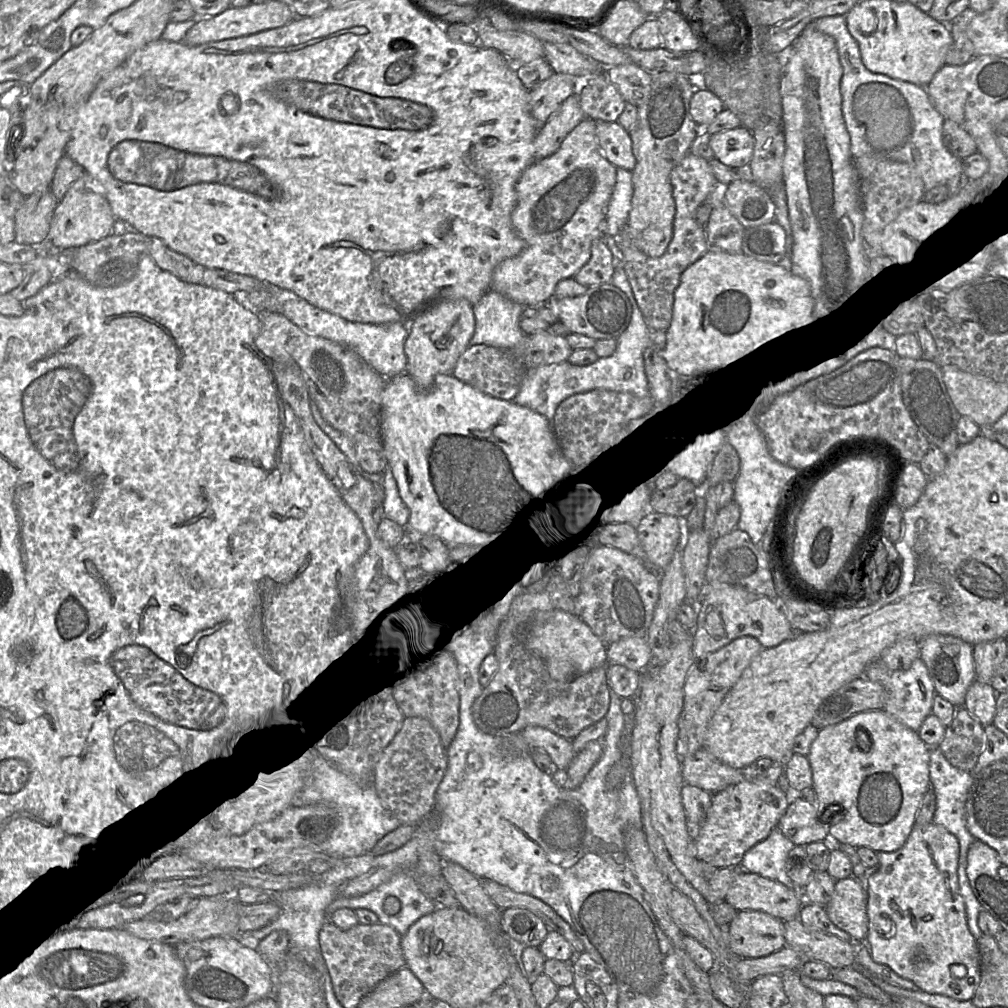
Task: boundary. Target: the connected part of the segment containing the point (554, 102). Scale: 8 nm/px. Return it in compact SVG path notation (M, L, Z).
M553 73L538 87L529 90L530 113L540 125L575 91L575 77L568 74Z

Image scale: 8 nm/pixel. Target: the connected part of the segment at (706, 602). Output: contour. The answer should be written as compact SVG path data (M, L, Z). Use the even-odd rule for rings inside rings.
M713 581L706 584L698 603L697 623L693 631L693 653L696 660L700 659L742 636L752 636L763 648L771 648L793 635L793 628L777 602L766 596L753 594L741 586Z

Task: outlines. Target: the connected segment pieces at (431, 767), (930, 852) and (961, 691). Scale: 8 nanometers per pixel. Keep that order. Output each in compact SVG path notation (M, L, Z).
M405 717L401 728L376 763L374 787L401 824L418 825L434 808L436 791L447 764L447 749L432 724L422 717Z
M930 822L913 827L905 844L894 852L876 852L878 865L865 878L868 933L865 943L872 959L889 966L920 990L957 1000L971 1000L980 983L977 939L967 924L965 903L959 891L959 842L945 827Z
M931 634L919 640L920 658L926 664L936 694L954 706L964 706L969 686L976 680L973 645L962 639L943 634Z

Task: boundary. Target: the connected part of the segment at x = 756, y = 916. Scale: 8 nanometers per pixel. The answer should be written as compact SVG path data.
M738 911L727 926L731 952L739 958L759 958L784 946L784 921L762 911Z

